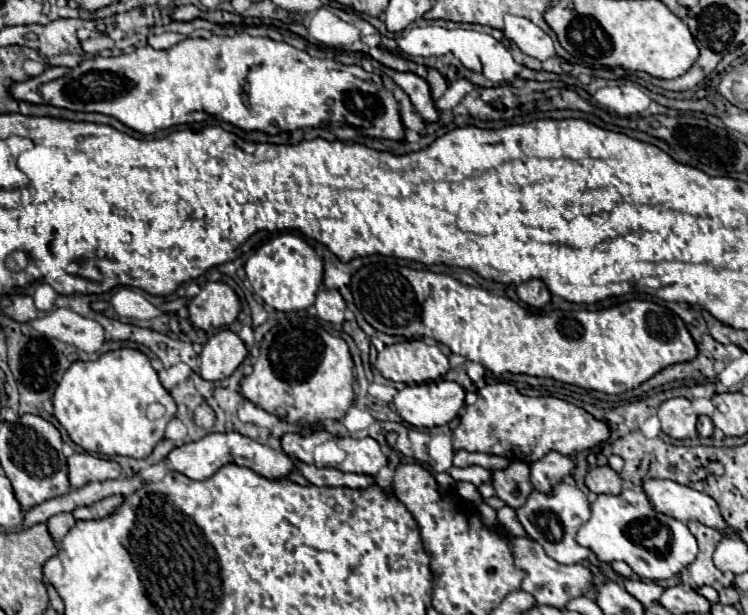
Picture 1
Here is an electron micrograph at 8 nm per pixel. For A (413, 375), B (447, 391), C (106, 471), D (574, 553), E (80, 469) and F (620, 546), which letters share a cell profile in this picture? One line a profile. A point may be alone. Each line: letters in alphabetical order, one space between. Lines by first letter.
A
B
C E
D
F

